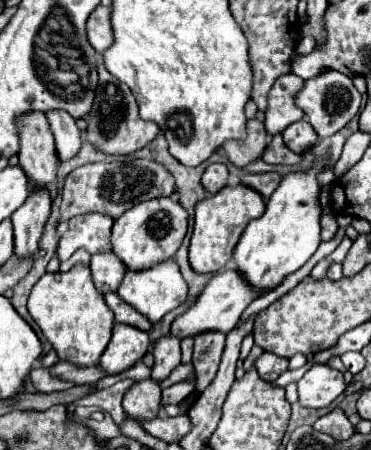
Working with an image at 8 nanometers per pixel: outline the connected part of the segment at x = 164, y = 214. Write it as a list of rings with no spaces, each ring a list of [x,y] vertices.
[[[155,198],[137,204],[135,208],[127,210],[123,216],[115,220],[111,230],[111,244],[115,256],[127,266],[127,270],[145,270],[151,268],[153,264],[171,260],[179,246],[183,244],[185,234],[187,234],[185,208],[173,198]]]

